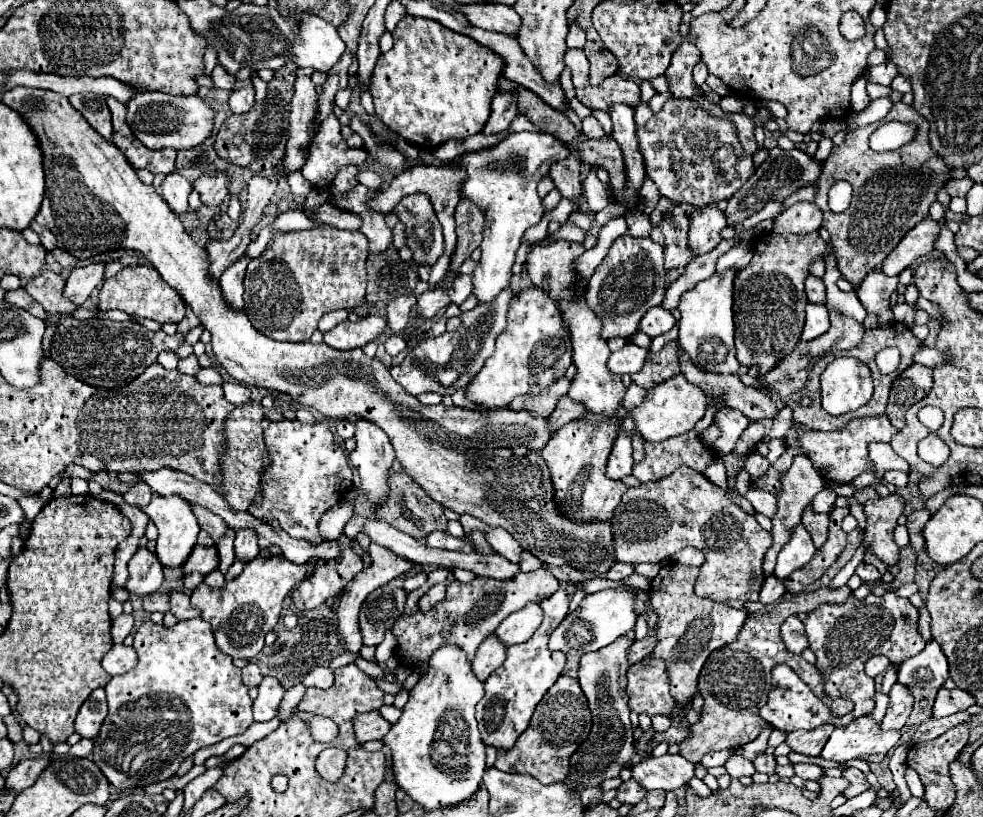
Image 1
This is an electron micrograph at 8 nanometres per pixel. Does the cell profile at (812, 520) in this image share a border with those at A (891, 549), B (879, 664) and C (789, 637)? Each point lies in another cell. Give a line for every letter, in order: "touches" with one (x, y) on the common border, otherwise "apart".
A: apart
B: apart
C: apart

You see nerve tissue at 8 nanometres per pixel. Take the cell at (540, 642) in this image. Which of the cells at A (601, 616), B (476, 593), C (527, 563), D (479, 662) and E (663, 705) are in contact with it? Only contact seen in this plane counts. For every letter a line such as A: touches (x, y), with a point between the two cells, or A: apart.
A: touches (551, 634)
B: touches (557, 590)
C: apart
D: touches (500, 665)
E: apart

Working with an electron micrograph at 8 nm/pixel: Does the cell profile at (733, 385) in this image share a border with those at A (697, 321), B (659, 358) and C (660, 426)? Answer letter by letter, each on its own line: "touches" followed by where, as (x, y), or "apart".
A: touches (699, 366)
B: touches (677, 359)
C: touches (695, 385)

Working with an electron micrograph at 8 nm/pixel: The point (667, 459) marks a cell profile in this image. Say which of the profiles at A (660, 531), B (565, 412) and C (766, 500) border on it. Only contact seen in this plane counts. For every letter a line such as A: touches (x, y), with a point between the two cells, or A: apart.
A: touches (672, 472)
B: apart
C: apart

